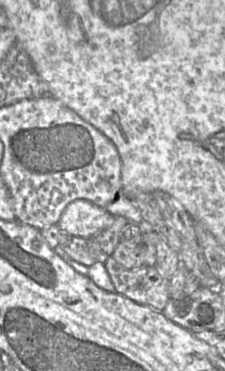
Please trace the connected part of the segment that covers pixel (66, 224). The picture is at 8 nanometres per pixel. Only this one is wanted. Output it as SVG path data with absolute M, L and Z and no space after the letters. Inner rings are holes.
M74 200L63 211L57 226L67 234L92 237L106 229L113 220L105 208L87 200Z

